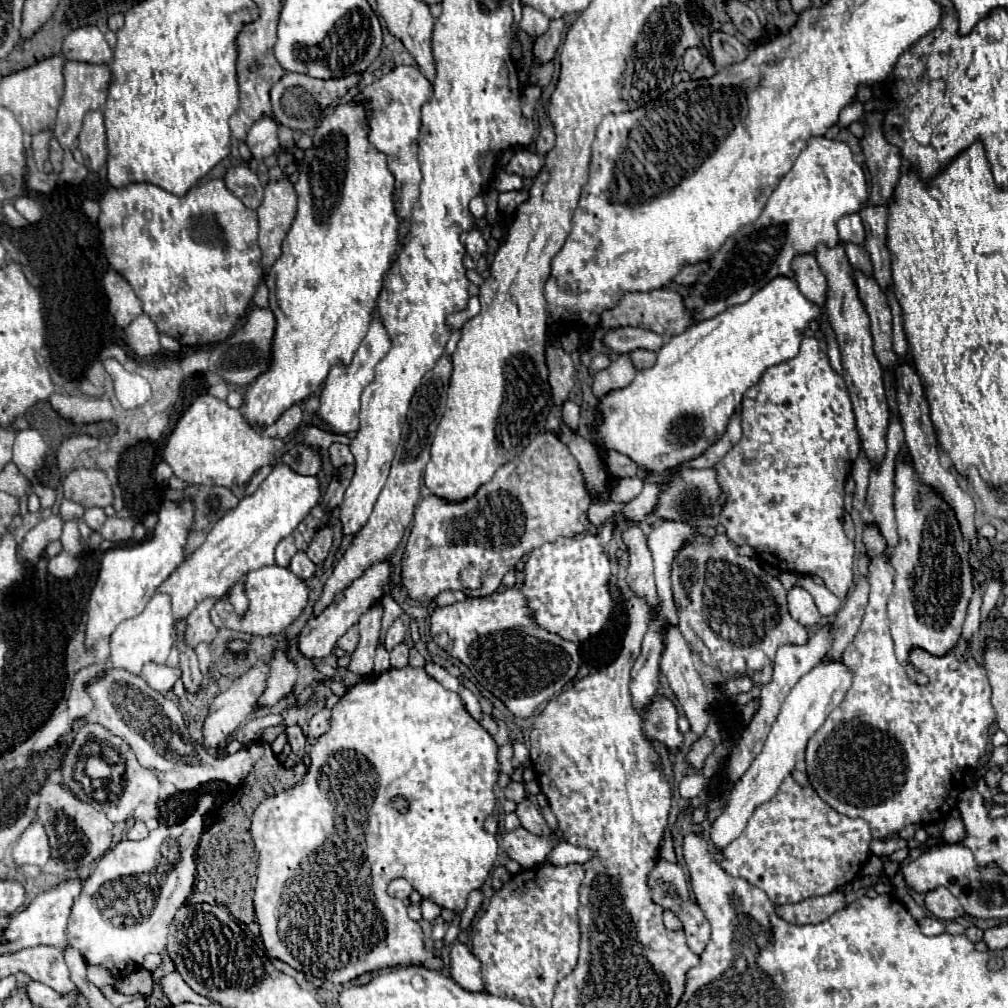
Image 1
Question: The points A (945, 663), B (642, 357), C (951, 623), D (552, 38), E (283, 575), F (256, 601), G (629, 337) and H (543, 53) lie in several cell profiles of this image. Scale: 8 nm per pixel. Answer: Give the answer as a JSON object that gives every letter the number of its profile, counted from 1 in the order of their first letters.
{"A":1,"B":2,"C":3,"D":4,"E":5,"F":5,"G":6,"H":4}

